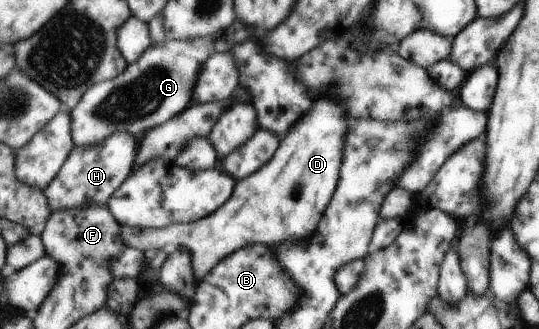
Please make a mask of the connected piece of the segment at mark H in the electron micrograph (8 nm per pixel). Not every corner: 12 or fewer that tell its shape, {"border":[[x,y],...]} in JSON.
{"border":[[139,141],[74,147],[44,193],[51,211],[106,204]]}

